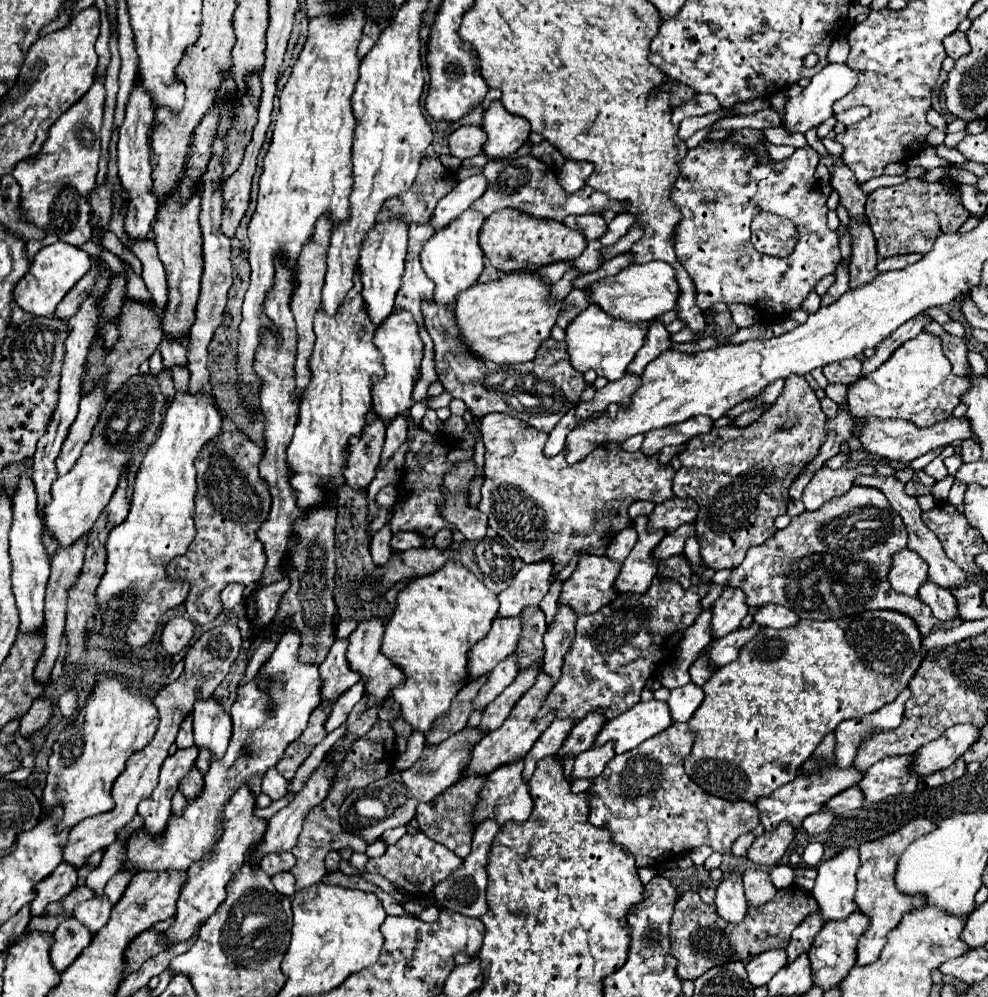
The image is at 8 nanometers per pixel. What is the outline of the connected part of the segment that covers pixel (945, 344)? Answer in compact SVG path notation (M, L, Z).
M944 334L944 336L940 336L940 340L942 340L942 350L952 364L952 372L958 374L958 376L964 376L966 372L970 372L970 364L968 364L968 358L966 358L968 348L966 348L964 338Z

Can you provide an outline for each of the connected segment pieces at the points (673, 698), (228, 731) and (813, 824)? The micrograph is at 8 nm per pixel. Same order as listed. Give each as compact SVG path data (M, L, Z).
M686 684L682 688L674 688L668 698L668 708L672 714L672 722L688 722L692 712L702 704L704 692L696 684Z
M198 692L192 718L196 746L208 746L212 754L222 758L232 736L232 720L230 714L224 710L222 702L216 696L202 698Z
M830 812L812 814L802 822L802 830L806 832L806 838L812 838L812 836L818 836L820 832L824 832L832 824L832 820L834 820L834 814L830 814Z

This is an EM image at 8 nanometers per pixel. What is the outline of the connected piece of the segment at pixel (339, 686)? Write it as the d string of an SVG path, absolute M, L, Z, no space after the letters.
M336 640L328 658L320 664L318 672L322 672L322 700L320 706L336 702L348 688L358 682L358 674L354 674L346 666L346 648L348 640Z

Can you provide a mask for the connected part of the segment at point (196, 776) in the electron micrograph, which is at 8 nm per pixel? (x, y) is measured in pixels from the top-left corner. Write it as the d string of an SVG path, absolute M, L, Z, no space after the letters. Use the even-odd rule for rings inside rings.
M194 766L194 768L190 768L190 776L182 778L180 790L186 798L192 798L192 796L198 796L198 792L202 792L202 784L204 784L204 776Z

